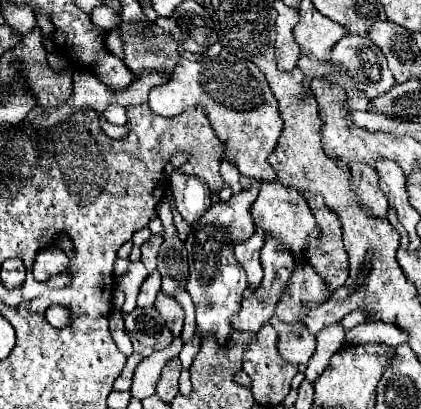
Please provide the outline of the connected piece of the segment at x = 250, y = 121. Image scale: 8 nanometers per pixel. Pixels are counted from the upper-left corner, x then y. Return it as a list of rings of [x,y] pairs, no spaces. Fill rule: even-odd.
[[[222,51],[218,57],[212,59],[204,57],[196,63],[180,59],[172,81],[152,87],[148,105],[162,117],[176,117],[192,107],[200,107],[210,119],[216,137],[224,143],[226,161],[238,167],[244,177],[256,181],[276,179],[268,157],[278,143],[284,121],[278,115],[278,101],[270,91],[268,81],[250,61],[240,61],[240,57],[228,51]]]

